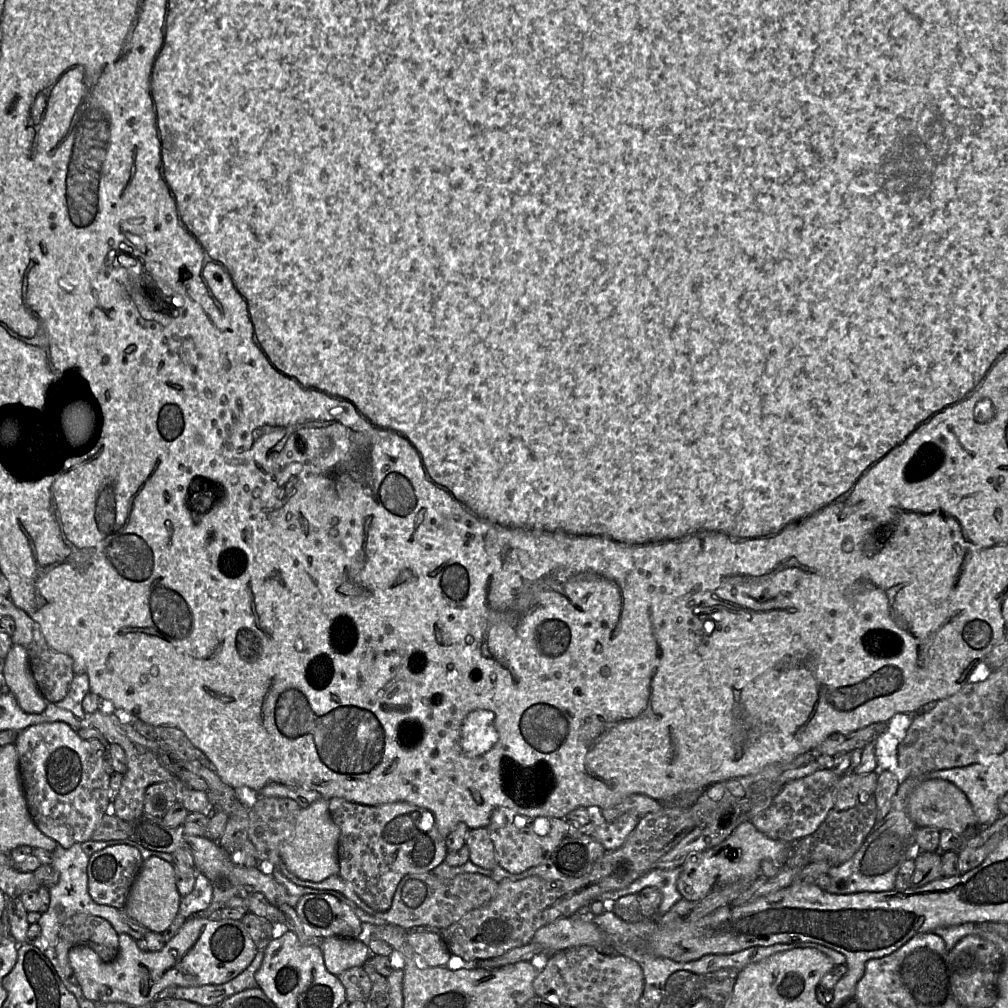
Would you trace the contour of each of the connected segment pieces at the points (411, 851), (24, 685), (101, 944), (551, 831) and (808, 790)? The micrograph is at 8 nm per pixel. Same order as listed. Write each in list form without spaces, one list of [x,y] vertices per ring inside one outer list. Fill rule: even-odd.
[[[343,798],[328,799],[333,822],[340,829],[338,841],[339,875],[349,882],[356,894],[372,909],[386,912],[390,909],[397,886],[408,874],[431,872],[444,862],[448,850],[441,836],[434,815],[426,809],[407,802],[382,805],[363,805]]]
[[[13,645],[5,659],[4,684],[15,696],[20,708],[30,714],[42,713],[48,702],[40,693],[31,673],[27,651]]]
[[[75,914],[63,923],[57,935],[56,954],[64,975],[71,984],[78,984],[68,958],[69,951],[75,946],[89,947],[104,962],[111,962],[119,953],[118,934],[107,920],[94,915]]]
[[[500,807],[492,811],[486,829],[494,845],[498,866],[512,874],[518,874],[551,861],[552,854],[566,836],[569,825],[565,818],[526,817]]]
[[[834,769],[816,772],[787,782],[773,798],[771,804],[756,814],[751,822],[755,828],[773,840],[795,841],[812,834],[833,808],[835,788],[841,776]]]

